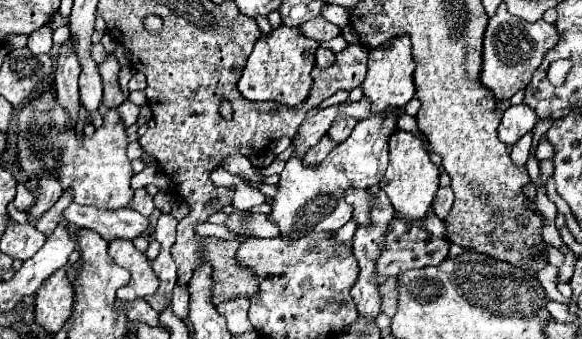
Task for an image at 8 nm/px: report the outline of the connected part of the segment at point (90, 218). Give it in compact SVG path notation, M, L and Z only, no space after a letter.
M69 204L63 210L63 216L67 222L77 224L81 228L95 230L101 234L107 242L115 238L135 240L149 228L149 218L139 214L133 208L121 208L121 210L97 210L93 206L79 206Z

